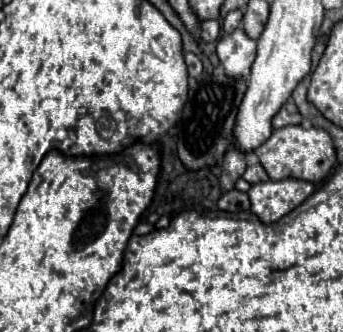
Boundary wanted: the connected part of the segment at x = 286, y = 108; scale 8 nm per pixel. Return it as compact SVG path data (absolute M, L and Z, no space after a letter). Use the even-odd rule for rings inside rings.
M287 100L281 110L273 116L273 128L283 128L283 126L291 126L291 124L299 124L301 122L301 114L297 112L293 100Z

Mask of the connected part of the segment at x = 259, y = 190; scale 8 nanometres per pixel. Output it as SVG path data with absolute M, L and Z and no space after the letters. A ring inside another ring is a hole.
M285 178L285 180L267 180L253 184L249 194L251 200L251 212L259 216L261 222L273 224L287 216L287 212L293 212L307 196L311 196L315 186L305 180Z

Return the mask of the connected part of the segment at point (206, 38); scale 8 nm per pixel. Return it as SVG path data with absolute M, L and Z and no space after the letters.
M208 20L201 25L199 37L204 43L214 42L220 33L220 25L218 20Z

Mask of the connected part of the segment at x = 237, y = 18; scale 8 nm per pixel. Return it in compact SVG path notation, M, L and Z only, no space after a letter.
M231 10L225 18L223 18L223 30L229 34L233 32L239 24L241 24L241 18L243 18L243 12L241 10Z

